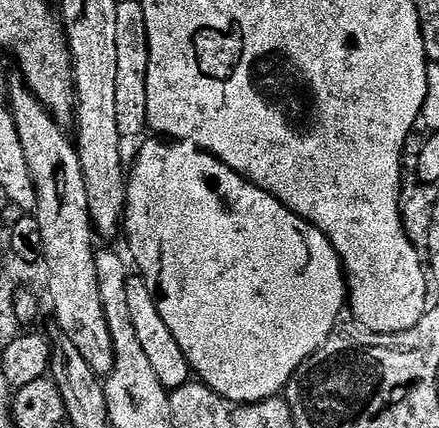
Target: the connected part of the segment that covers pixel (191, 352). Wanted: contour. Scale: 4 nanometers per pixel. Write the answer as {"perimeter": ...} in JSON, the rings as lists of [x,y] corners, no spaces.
{"perimeter":[[[155,141],[159,142],[147,142],[140,148],[139,155],[135,158],[135,167],[130,167],[127,180],[125,238],[127,234],[131,254],[139,265],[138,273],[155,291],[157,312],[161,312],[161,320],[165,320],[169,332],[173,332],[173,340],[181,344],[181,352],[185,352],[187,363],[197,375],[198,381],[231,404],[264,402],[266,398],[274,398],[291,381],[299,367],[323,347],[327,338],[336,333],[335,321],[338,320],[339,313],[345,310],[345,303],[349,298],[347,279],[343,272],[343,264],[339,261],[339,253],[316,226],[282,206],[272,194],[254,186],[249,179],[242,178],[237,171],[229,168],[214,154],[198,150],[186,142]]]}

